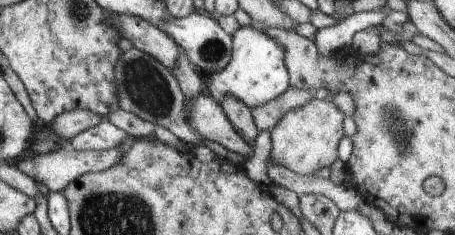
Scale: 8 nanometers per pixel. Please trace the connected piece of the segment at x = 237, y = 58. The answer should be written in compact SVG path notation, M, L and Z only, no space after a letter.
M251 23L239 25L231 34L230 61L224 69L204 76L205 88L217 104L221 99L231 97L241 101L247 108L261 107L281 96L289 87L289 73L283 61L283 47L267 37L263 27Z

